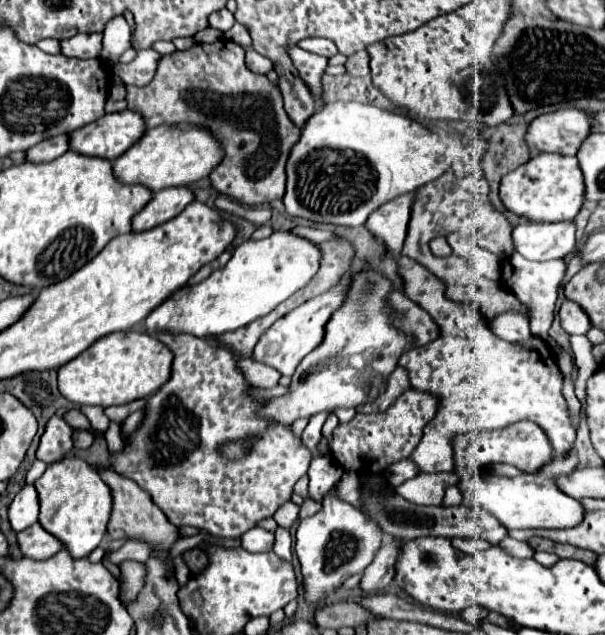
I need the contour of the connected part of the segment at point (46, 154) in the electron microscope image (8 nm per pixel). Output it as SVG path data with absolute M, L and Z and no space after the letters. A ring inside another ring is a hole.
M66 134L64 136L54 136L46 142L38 142L38 146L32 146L30 150L24 152L24 162L34 162L34 164L42 164L42 162L50 162L54 158L58 158L60 154L64 154L68 150L68 140Z

